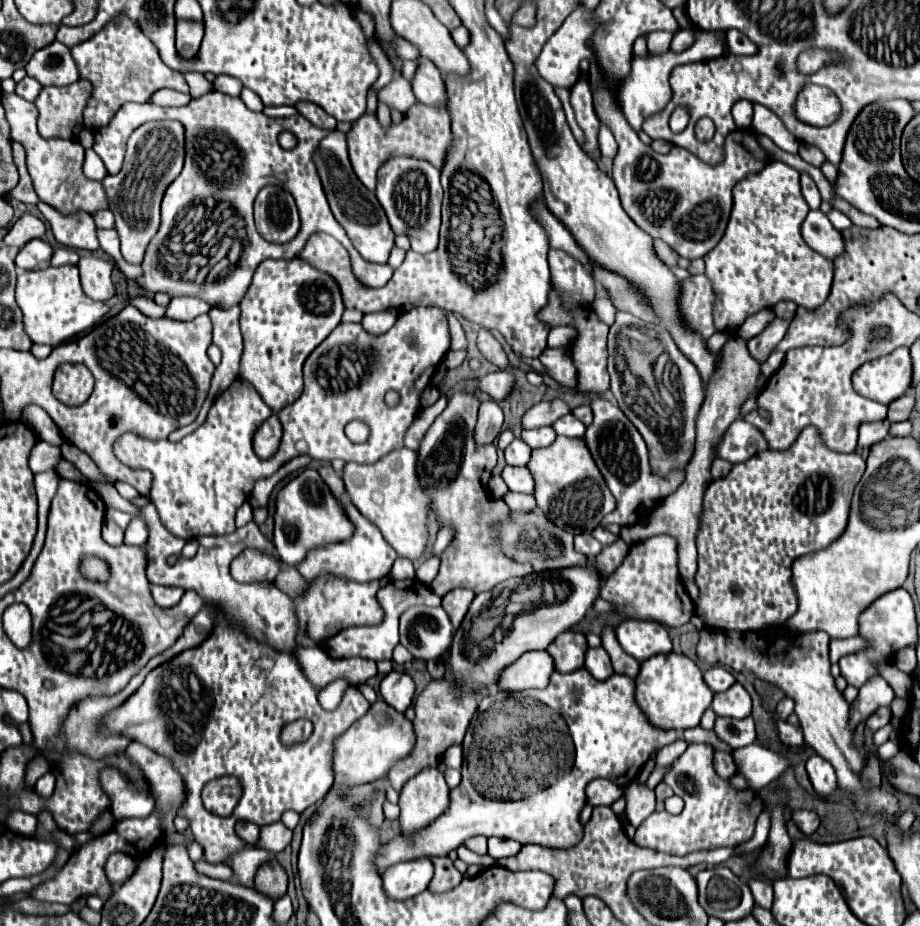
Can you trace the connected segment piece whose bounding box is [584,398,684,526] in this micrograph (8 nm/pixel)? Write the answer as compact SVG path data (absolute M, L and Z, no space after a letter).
M592 398L590 406L592 406L594 420L586 428L584 440L586 440L586 446L588 446L596 466L600 468L600 472L606 480L606 486L610 488L610 492L616 498L616 510L604 518L602 526L604 524L618 524L618 526L638 524L638 522L646 520L652 514L652 510L666 496L670 496L672 492L678 490L678 486L684 480L684 470L672 470L664 478L656 476L650 470L646 442L640 436L640 432L634 428L634 424L624 416L624 412L618 406L614 406L612 402L602 400L602 398Z

